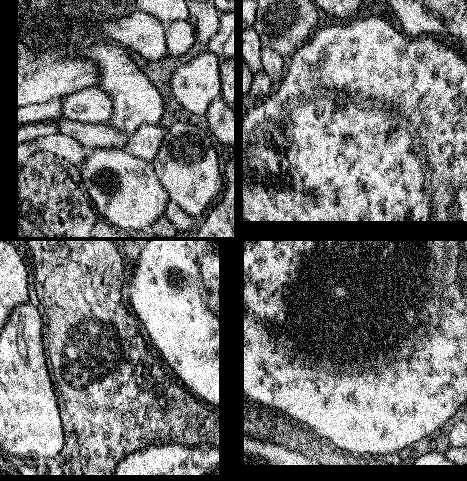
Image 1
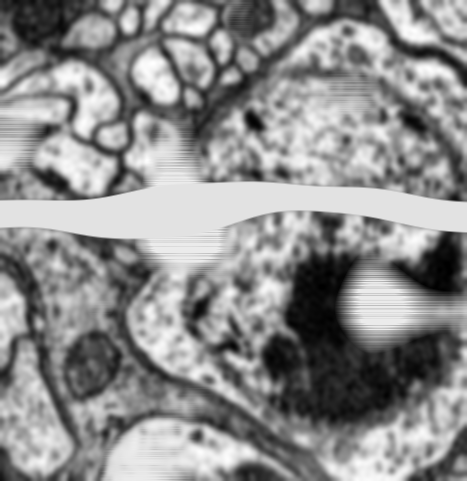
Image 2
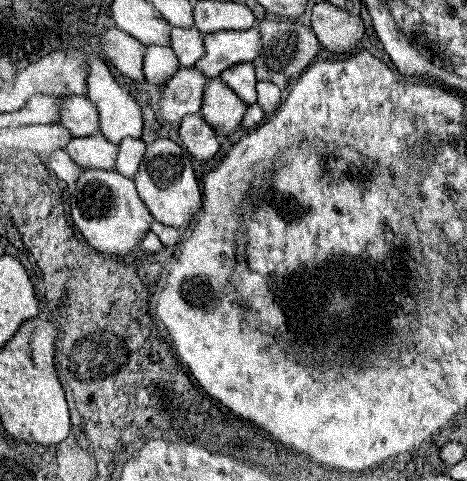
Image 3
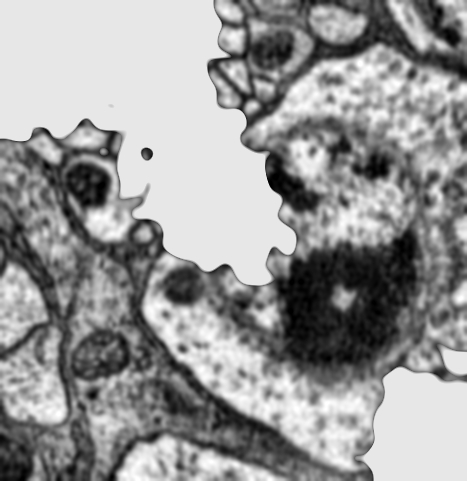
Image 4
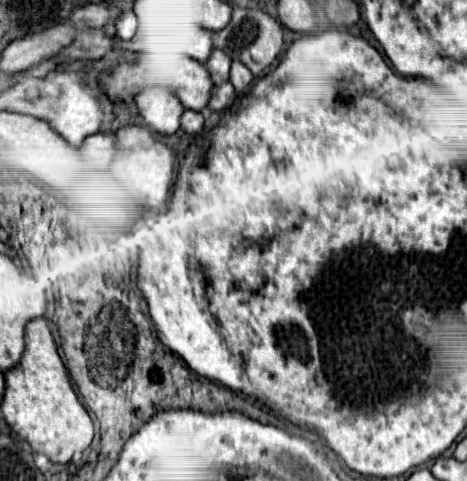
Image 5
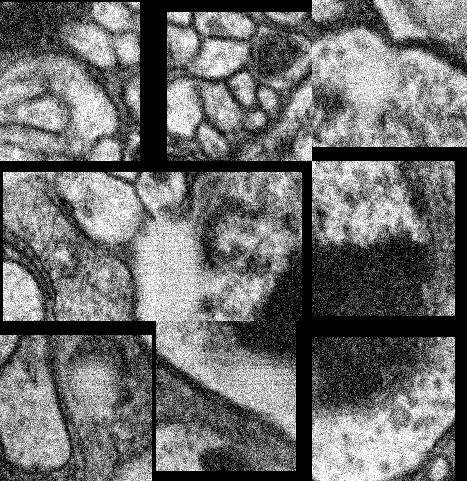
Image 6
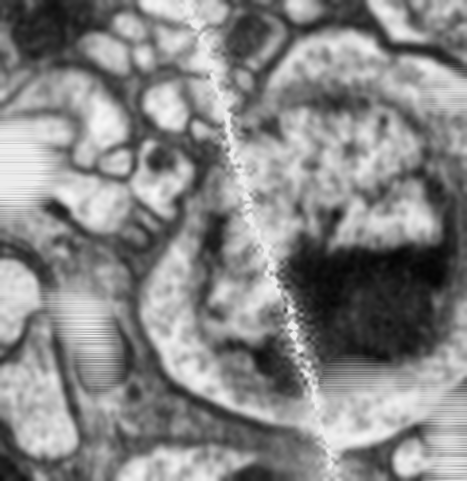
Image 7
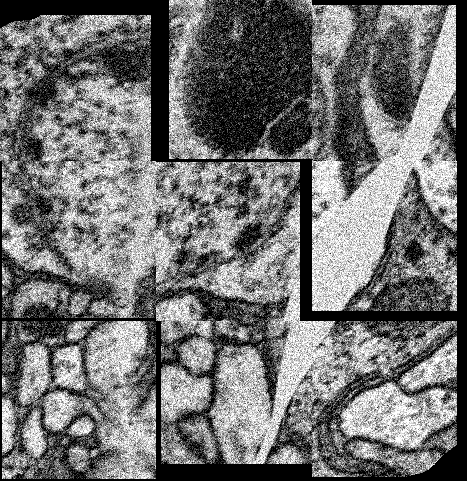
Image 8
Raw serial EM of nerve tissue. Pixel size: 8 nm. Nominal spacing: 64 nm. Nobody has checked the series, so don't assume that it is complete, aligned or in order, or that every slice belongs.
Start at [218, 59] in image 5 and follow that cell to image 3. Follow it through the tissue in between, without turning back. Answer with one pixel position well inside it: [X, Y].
[241, 78]

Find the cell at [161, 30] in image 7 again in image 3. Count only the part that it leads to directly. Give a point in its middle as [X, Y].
[189, 43]

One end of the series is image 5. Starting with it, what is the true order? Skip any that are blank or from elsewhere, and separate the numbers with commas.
5, 8, 2, 7, 6, 1, 4, 3

